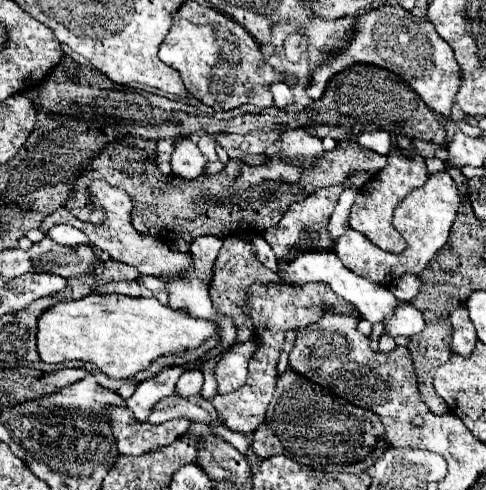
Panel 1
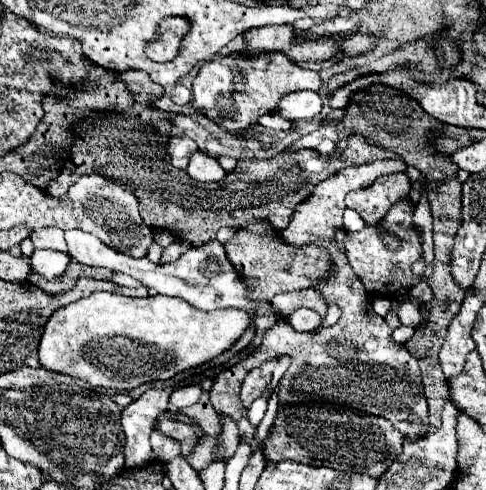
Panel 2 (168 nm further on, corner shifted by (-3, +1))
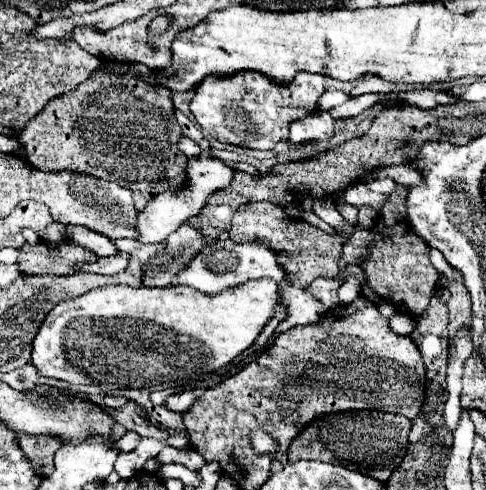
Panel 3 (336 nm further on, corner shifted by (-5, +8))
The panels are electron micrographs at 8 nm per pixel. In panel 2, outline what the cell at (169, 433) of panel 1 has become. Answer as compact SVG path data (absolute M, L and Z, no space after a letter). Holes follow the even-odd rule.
M159 431L151 433L151 447L153 447L153 453L157 455L157 461L161 461L161 463L167 463L173 457L181 455L179 443L175 439L171 439L171 437L161 435Z

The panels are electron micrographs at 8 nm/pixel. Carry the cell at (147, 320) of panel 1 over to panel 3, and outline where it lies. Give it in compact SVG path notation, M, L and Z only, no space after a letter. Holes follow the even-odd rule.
M261 278L261 280L251 280L249 284L225 290L217 296L205 296L189 286L167 286L167 288L133 288L127 284L119 284L119 286L101 286L95 290L89 290L77 298L59 302L45 318L43 326L39 328L35 340L33 340L33 352L31 352L31 362L37 366L37 370L43 376L49 378L57 378L57 380L65 380L71 384L97 384L101 386L107 394L109 392L117 392L121 388L151 388L163 382L171 382L171 380L183 380L183 378L191 378L193 374L203 374L203 372L215 372L221 366L229 364L237 354L241 354L245 348L249 348L255 338L259 336L259 332L263 330L263 326L267 324L267 320L273 316L277 306L277 284L269 278Z

